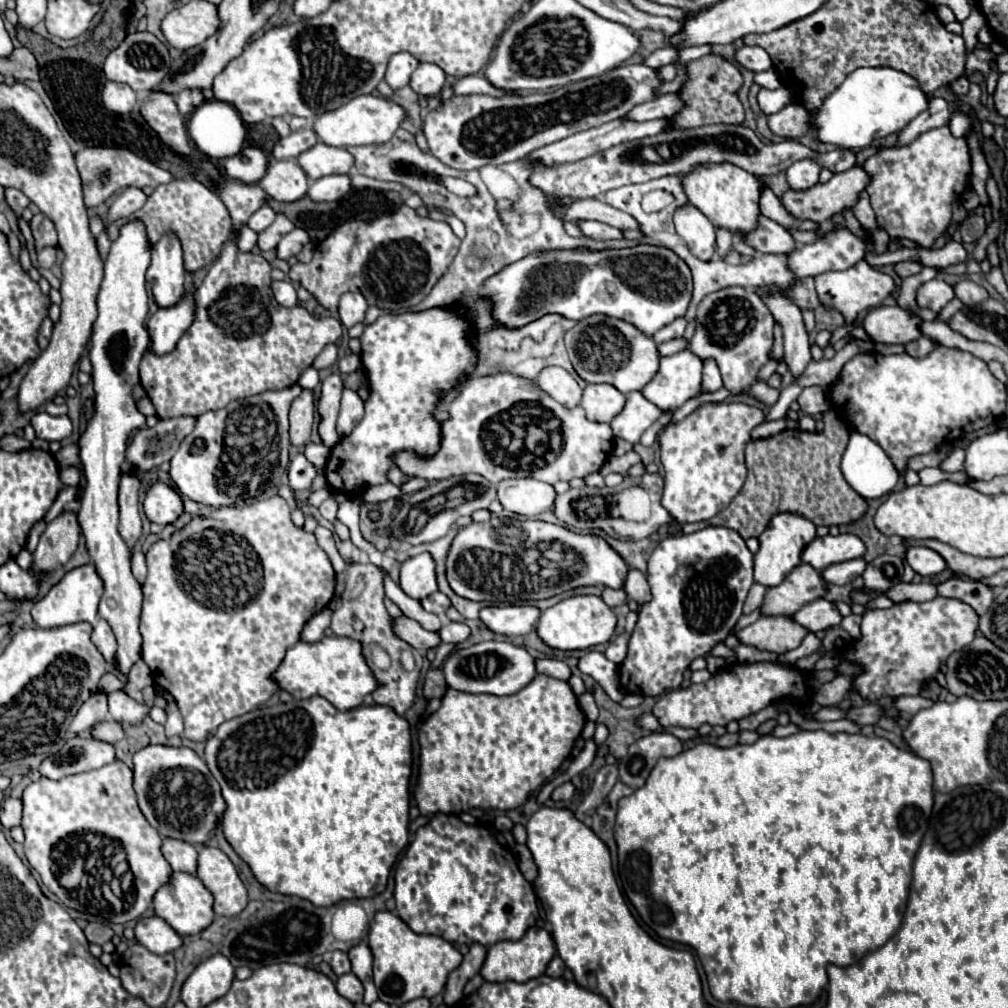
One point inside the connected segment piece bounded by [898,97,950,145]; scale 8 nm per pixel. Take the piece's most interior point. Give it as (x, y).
(938, 113)

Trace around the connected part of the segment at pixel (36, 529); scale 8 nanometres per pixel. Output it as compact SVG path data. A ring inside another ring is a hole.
M44 520L37 522L30 530L24 548L27 549L29 552L33 553L37 547L41 534L45 531L45 529L46 529L46 522Z

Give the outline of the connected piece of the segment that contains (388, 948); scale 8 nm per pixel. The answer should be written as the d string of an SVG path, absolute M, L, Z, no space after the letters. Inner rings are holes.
M394 911L376 913L370 933L368 945L374 957L374 985L378 989L380 1001L388 1005L404 1005L412 999L436 997L444 985L446 977L452 969L456 969L462 961L460 951L454 949L452 943L438 935L418 935L414 933Z

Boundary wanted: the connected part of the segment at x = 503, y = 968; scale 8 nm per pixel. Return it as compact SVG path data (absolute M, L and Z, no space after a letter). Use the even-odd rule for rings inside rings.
M532 927L526 931L526 935L518 941L498 941L488 949L486 961L480 969L480 975L484 981L516 981L516 983L526 983L546 971L546 965L554 957L556 947L554 939L546 929Z

